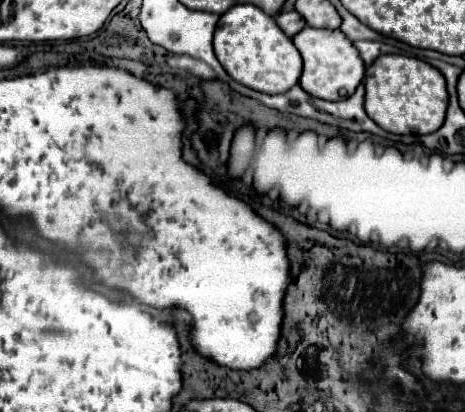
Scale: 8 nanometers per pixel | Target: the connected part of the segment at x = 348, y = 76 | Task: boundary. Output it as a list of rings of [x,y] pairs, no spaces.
[[[307,26],[303,28],[303,32],[293,36],[293,44],[303,56],[303,74],[299,78],[299,84],[307,94],[315,98],[335,102],[351,96],[365,76],[365,64],[357,48],[347,36],[343,36],[341,30],[317,30]]]

